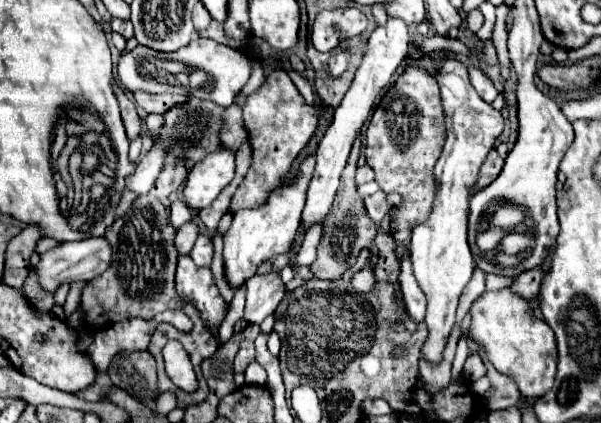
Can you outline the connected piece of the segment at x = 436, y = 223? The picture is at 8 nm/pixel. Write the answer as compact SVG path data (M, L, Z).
M444 59L442 67L436 73L442 103L444 103L444 115L446 115L446 145L444 151L434 167L438 193L432 207L432 215L422 225L412 227L410 237L410 257L414 265L414 275L426 293L428 309L426 309L426 325L428 325L428 341L422 347L422 353L430 361L440 361L442 349L446 343L446 337L450 335L454 327L456 317L456 305L462 289L472 277L474 271L474 259L470 255L470 247L466 241L466 219L468 219L468 199L470 199L470 187L476 183L478 169L486 157L486 153L496 145L496 139L500 137L504 129L504 119L500 111L496 111L492 105L488 105L476 89L470 85L466 67L454 59Z

